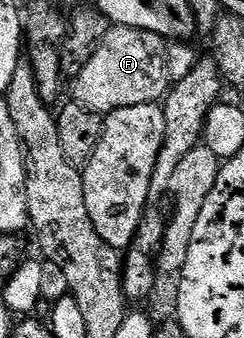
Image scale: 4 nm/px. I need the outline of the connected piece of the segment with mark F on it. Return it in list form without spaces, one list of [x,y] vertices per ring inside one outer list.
[[[122,24],[109,27],[107,38],[99,42],[99,50],[95,50],[91,62],[87,62],[87,66],[72,77],[72,103],[83,106],[83,110],[108,114],[127,106],[164,101],[171,87],[166,47],[166,40],[159,34]]]

